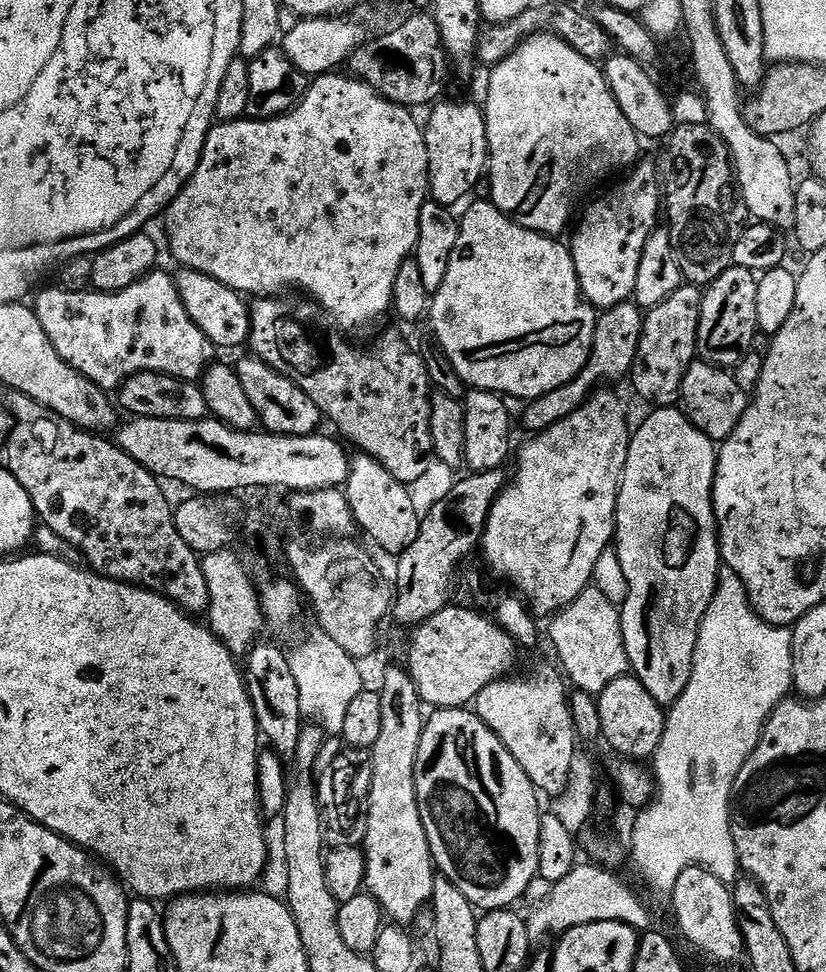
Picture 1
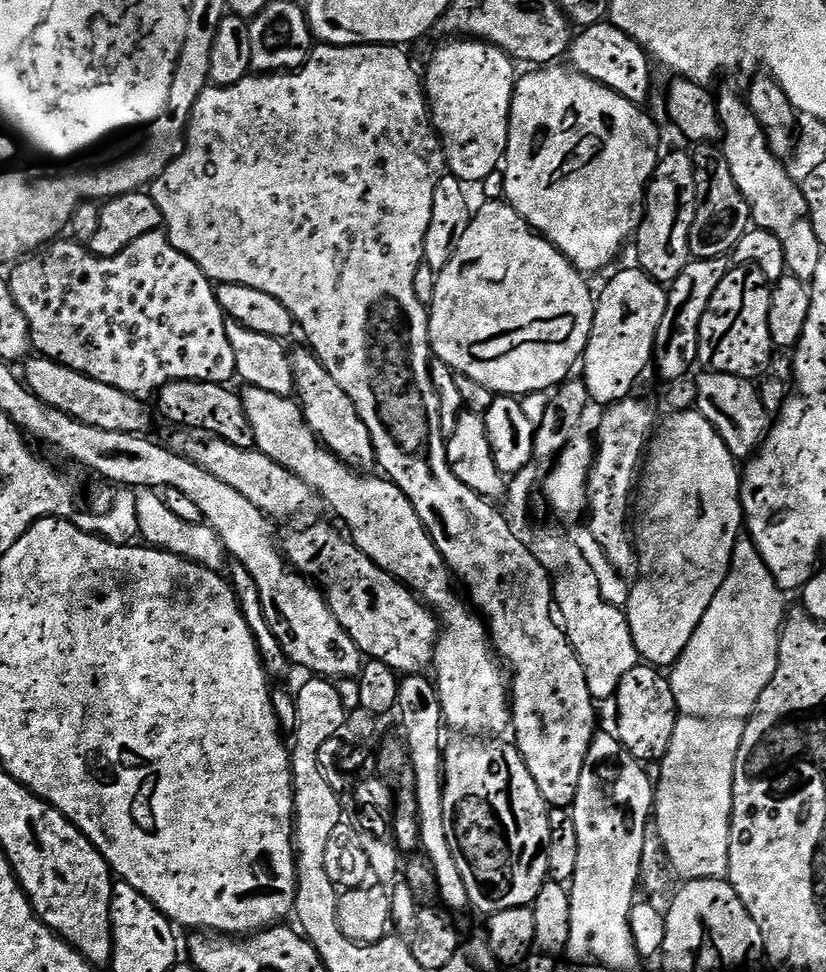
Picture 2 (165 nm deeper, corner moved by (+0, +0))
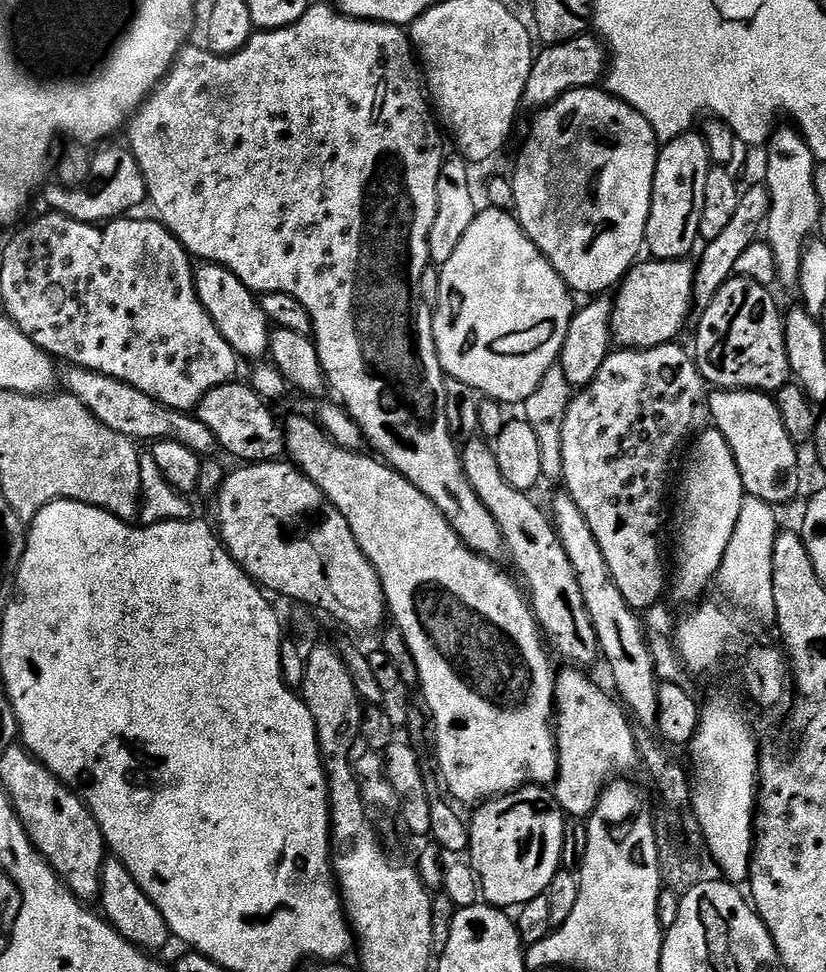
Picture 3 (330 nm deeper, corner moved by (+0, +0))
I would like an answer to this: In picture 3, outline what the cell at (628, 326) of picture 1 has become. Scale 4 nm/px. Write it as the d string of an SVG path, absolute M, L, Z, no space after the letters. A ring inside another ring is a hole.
M688 258L646 260L632 267L618 285L620 301L616 300L614 304L612 338L621 349L653 348L673 343L683 330L688 315L694 312L692 295L696 270L693 261Z

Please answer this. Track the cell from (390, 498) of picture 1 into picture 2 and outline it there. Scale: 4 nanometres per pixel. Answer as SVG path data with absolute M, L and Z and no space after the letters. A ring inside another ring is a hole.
M293 347L290 355L296 383L294 396L317 440L348 468L355 468L357 472L363 473L375 469L377 463L374 442L370 438L370 430L366 430L366 422L362 422L354 402L350 402L350 394L346 394L346 390L342 390L342 386L338 386L338 382L330 378L330 370L322 366L322 362L311 348Z

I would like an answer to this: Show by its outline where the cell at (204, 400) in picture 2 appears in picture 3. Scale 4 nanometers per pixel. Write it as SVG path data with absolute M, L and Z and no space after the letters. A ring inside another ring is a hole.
M229 382L212 388L202 398L202 402L194 409L196 419L203 422L216 435L216 443L221 449L225 448L232 456L237 456L237 461L244 464L267 464L276 462L285 455L288 443L284 437L285 425L282 420L272 413L273 405L264 397L256 393L251 383L236 384L237 382Z

